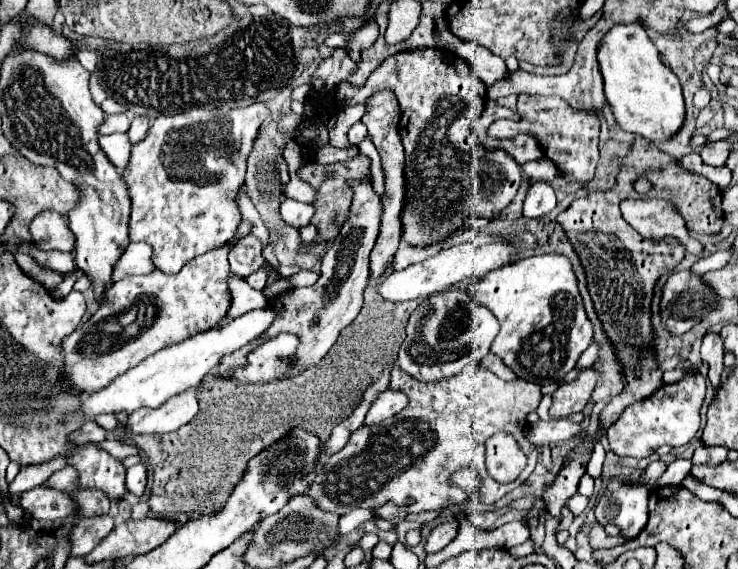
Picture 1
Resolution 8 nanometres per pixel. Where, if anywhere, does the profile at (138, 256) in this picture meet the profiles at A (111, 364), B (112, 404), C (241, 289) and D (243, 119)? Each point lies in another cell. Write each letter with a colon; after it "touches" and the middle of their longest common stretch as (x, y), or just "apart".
A: touches (130, 275)
B: apart
C: apart
D: touches (151, 250)

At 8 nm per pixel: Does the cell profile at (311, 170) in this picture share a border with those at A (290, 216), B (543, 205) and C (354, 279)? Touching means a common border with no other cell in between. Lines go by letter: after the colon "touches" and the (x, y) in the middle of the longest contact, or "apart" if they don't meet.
A: touches (314, 213)
B: apart
C: touches (350, 203)

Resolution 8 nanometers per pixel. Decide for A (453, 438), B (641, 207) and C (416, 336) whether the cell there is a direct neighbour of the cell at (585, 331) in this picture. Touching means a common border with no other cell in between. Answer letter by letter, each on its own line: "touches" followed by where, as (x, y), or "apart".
A: touches (531, 381)
B: apart
C: touches (490, 310)

